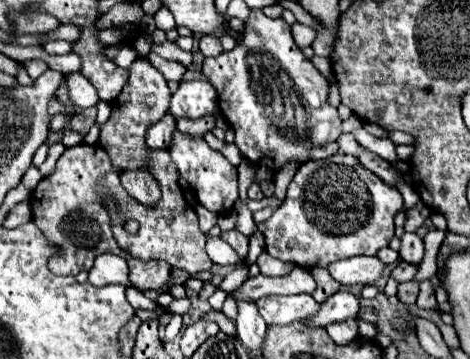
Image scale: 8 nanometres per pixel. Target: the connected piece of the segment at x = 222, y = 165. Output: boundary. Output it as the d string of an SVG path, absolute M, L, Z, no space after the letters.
M175 129L173 139L169 143L169 155L177 167L179 177L191 185L197 201L205 209L213 213L225 213L235 205L235 201L239 199L237 169L219 151L211 149L203 137L189 137L187 133L181 133L179 129Z

